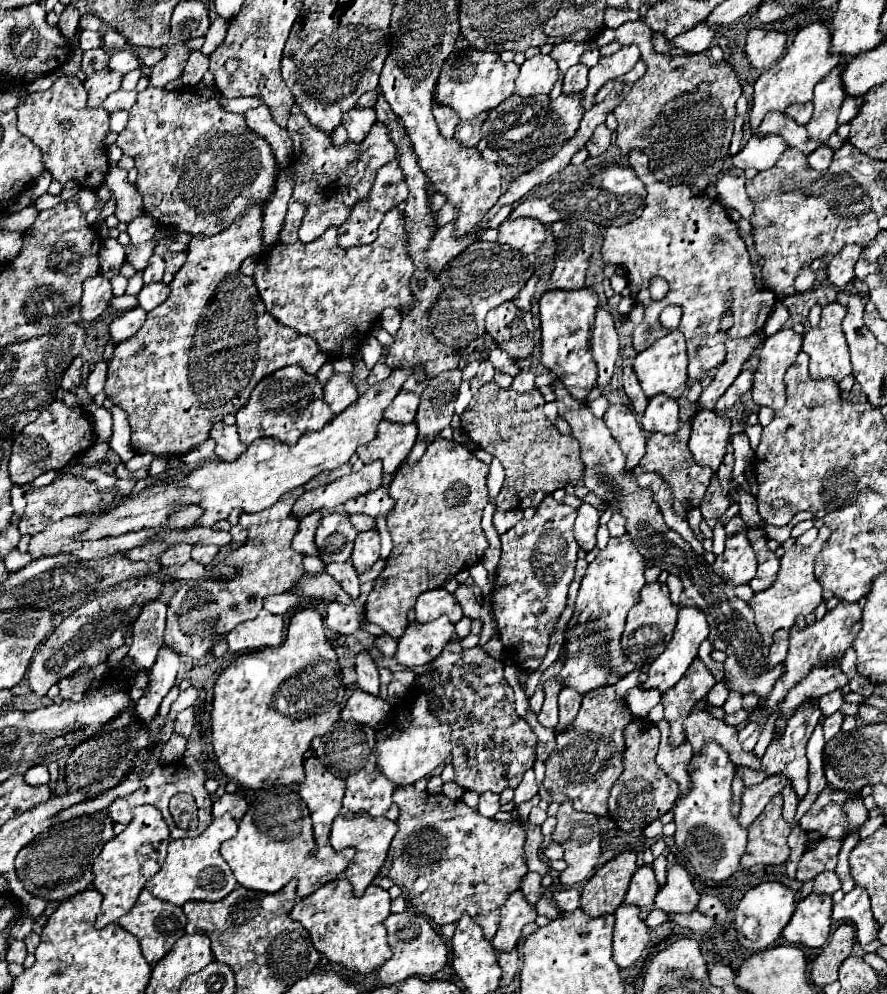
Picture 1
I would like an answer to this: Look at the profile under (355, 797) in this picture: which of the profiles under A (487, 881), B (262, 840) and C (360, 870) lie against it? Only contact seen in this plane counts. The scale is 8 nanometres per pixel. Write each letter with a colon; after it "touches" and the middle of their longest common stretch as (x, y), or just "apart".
A: touches (392, 795)
B: apart
C: touches (365, 812)

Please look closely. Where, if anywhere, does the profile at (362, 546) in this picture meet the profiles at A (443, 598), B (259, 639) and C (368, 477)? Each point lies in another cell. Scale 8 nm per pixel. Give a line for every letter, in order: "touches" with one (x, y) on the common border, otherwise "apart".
A: apart
B: apart
C: apart

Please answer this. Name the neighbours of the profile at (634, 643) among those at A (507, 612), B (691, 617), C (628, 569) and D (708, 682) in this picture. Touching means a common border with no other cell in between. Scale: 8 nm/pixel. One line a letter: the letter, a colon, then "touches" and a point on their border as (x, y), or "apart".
A: apart
B: touches (670, 638)
C: touches (625, 623)
D: apart

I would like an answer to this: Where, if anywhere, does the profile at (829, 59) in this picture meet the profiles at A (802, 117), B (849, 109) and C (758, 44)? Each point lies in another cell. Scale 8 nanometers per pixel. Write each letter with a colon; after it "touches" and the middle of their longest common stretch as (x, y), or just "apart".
A: touches (795, 104)
B: apart
C: touches (785, 51)

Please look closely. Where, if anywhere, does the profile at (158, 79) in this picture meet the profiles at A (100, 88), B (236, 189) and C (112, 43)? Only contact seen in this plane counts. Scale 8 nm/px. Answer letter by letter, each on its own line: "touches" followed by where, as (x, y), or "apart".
A: apart
B: touches (156, 87)
C: apart

